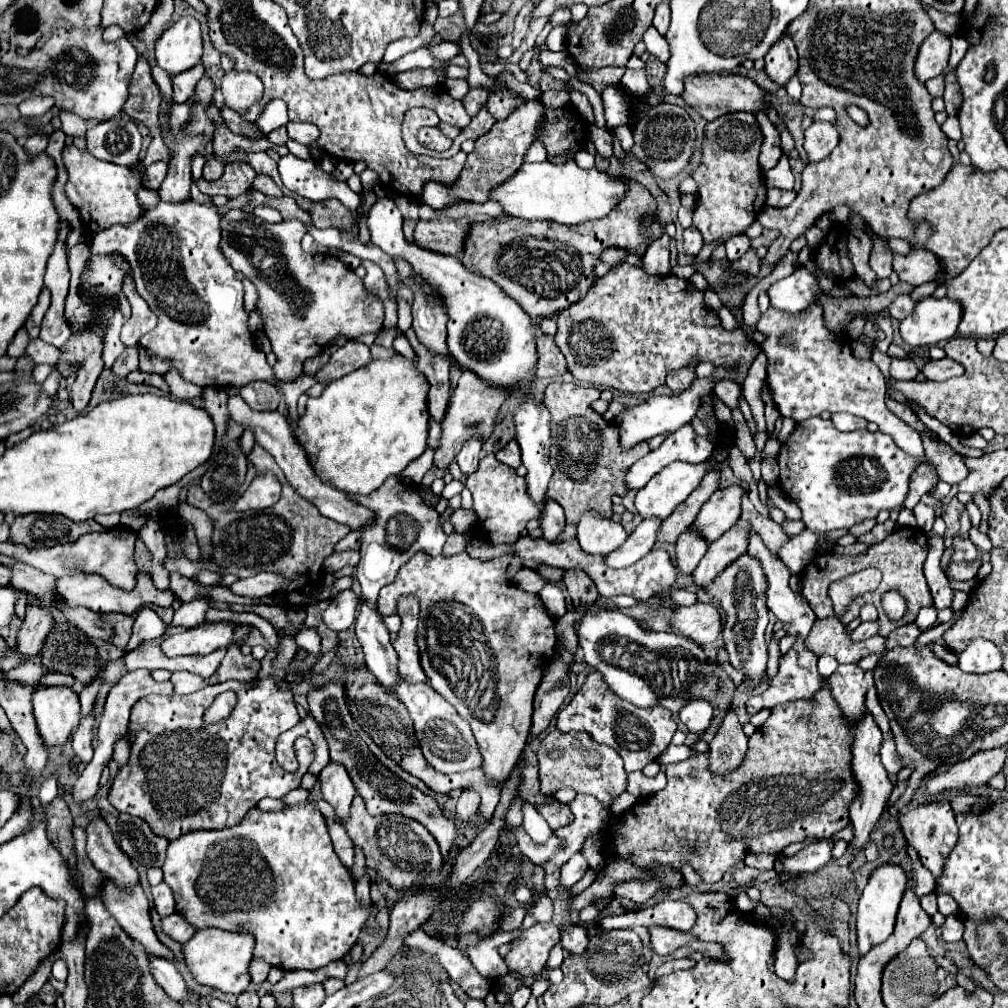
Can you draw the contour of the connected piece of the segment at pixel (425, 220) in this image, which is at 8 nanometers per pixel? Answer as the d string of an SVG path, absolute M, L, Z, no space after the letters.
M427 205L419 207L419 223L415 227L415 243L423 249L433 249L437 253L461 255L461 233L469 229L467 219L437 217L439 209Z

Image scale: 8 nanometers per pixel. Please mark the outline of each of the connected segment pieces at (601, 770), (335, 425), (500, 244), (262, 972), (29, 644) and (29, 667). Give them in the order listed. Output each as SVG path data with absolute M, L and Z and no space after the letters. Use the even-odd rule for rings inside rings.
M553 729L541 741L537 757L541 793L545 797L551 797L553 791L561 787L573 787L577 793L593 795L601 803L611 805L627 787L627 773L621 765L621 757L617 757L609 745L597 745L595 741L589 741L587 733L557 733L557 729Z
M395 355L391 359L371 361L367 367L331 381L317 399L309 399L305 415L299 417L293 437L305 449L315 475L323 483L343 493L367 495L379 489L387 477L399 475L427 449L427 389L425 379L405 357Z
M619 173L616 177L627 185L626 197L601 219L567 227L553 225L553 221L499 217L495 221L473 225L463 243L463 265L469 271L495 281L533 319L559 315L563 309L583 299L593 287L595 265L601 261L603 249L615 247L643 255L663 233L657 221L657 203L653 195L627 173ZM647 215L655 217L649 227L643 225Z
M251 961L251 963L249 963L249 977L251 977L251 983L261 985L261 983L267 979L269 969L271 969L271 965L265 963L265 961Z
M37 607L27 609L25 621L19 627L15 643L15 651L21 655L21 659L29 661L39 653L51 627L53 627L53 617L49 617L49 613L41 613L41 609Z
M25 663L25 665L19 665L13 671L9 671L9 677L17 677L17 681L25 681L31 687L45 673L47 673L45 667L41 667L39 663Z

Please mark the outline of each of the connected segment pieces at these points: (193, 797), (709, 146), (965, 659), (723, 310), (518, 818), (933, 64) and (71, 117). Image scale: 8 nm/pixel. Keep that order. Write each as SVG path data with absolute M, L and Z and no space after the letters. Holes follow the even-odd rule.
M271 675L251 683L225 681L207 685L193 695L173 693L139 699L129 717L129 761L119 767L113 779L111 805L119 813L141 817L153 833L173 841L195 829L231 827L263 797L281 799L297 789L305 771L287 773L281 769L275 759L275 741L283 731L297 725L301 717L295 709L293 693L279 687L277 681ZM227 689L237 693L237 705L227 719L207 725L203 713Z
M729 113L705 125L705 137L701 143L701 165L693 171L697 183L697 207L693 211L693 227L697 227L711 243L715 239L729 239L743 233L765 207L765 175L759 167L759 147L763 135L753 113Z
M985 639L973 641L961 655L958 655L958 666L966 673L985 674L1001 669L999 649Z
M725 306L720 308L717 315L725 329L731 331L738 327L738 322L734 315Z
M515 799L507 811L507 825L521 825L523 821L523 801Z
M933 31L919 47L915 59L915 77L925 83L945 71L949 61L949 37L941 31Z
M61 111L59 113L62 131L69 136L84 136L86 133L86 121L78 115Z

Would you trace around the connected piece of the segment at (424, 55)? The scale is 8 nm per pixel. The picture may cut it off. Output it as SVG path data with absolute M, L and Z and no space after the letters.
M417 49L417 51L413 51L413 53L407 53L405 57L397 59L397 61L391 63L391 65L381 63L381 65L379 65L379 71L393 75L393 73L401 73L401 71L411 71L411 69L415 69L415 67L421 67L421 69L429 69L429 67L431 67L431 69L435 69L435 71L443 69L441 61L435 59L435 57L429 53L429 49Z

